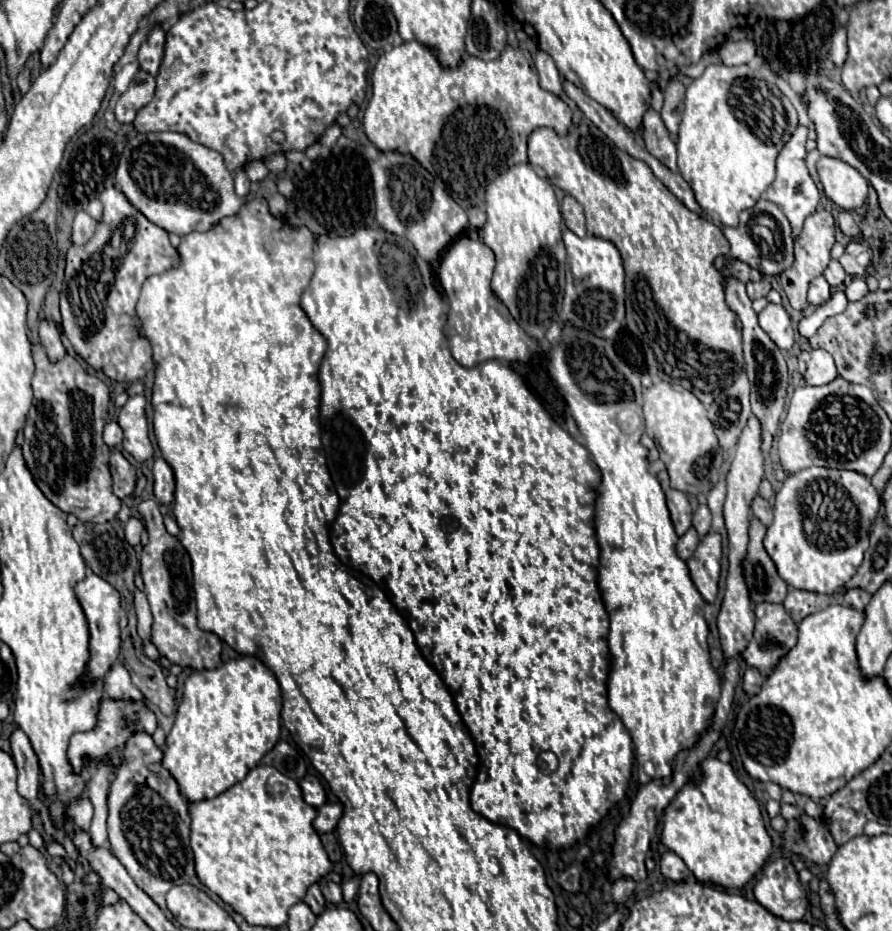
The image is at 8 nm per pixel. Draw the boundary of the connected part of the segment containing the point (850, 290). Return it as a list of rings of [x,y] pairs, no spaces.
[[[852,276],[852,282],[844,288],[844,292],[846,292],[848,300],[860,300],[860,298],[868,292],[868,286],[866,286],[864,278],[860,278],[860,276]]]

